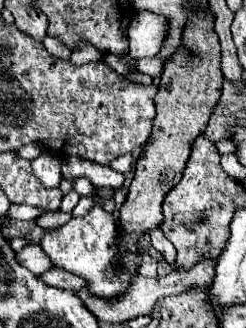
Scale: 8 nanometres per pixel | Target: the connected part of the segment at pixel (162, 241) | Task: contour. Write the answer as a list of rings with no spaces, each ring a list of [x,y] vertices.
[[[156,228],[154,232],[150,232],[150,240],[152,240],[152,246],[164,256],[164,260],[166,260],[168,264],[172,264],[172,262],[176,260],[176,250],[174,250],[174,246],[168,242],[168,238],[162,234],[160,228]]]

